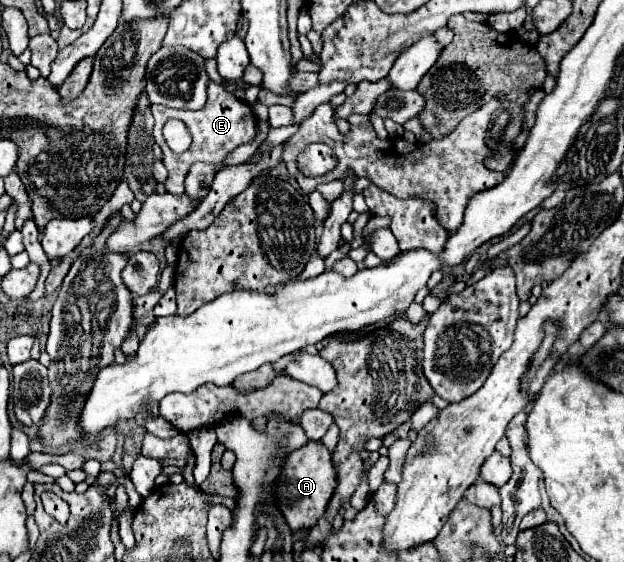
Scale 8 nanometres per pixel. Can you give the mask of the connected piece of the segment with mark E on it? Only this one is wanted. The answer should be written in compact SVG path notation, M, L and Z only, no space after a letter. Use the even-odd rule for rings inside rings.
M210 81L210 85L208 85L208 101L200 111L182 111L182 109L170 109L170 107L164 107L164 105L152 105L152 115L156 119L156 123L154 123L154 139L156 139L158 147L162 149L162 153L164 153L162 163L166 165L166 169L170 173L168 181L166 181L166 189L170 193L184 193L184 177L186 177L190 165L194 165L198 161L218 165L218 163L222 163L226 159L226 155L230 151L234 151L236 147L252 141L254 135L256 135L256 117L254 117L250 105L240 101L236 95L228 93L222 85L218 85L214 81ZM168 119L184 121L184 125L188 127L188 131L192 135L190 149L186 149L180 155L172 153L170 147L166 145L164 137L162 137L162 127L164 127L164 123Z

